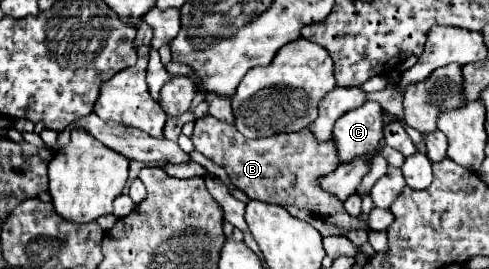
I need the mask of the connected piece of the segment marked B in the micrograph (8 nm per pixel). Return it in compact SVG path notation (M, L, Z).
M207 114L195 120L195 130L191 134L191 142L195 150L207 156L217 166L225 166L225 172L231 184L243 190L249 198L267 200L279 206L297 206L309 214L315 214L323 224L335 226L341 230L359 228L359 218L353 218L345 212L343 202L335 200L333 194L327 194L319 186L319 178L331 174L339 166L339 158L335 154L335 140L319 142L311 130L299 130L291 134L273 134L269 138L243 138L233 124L217 120Z

